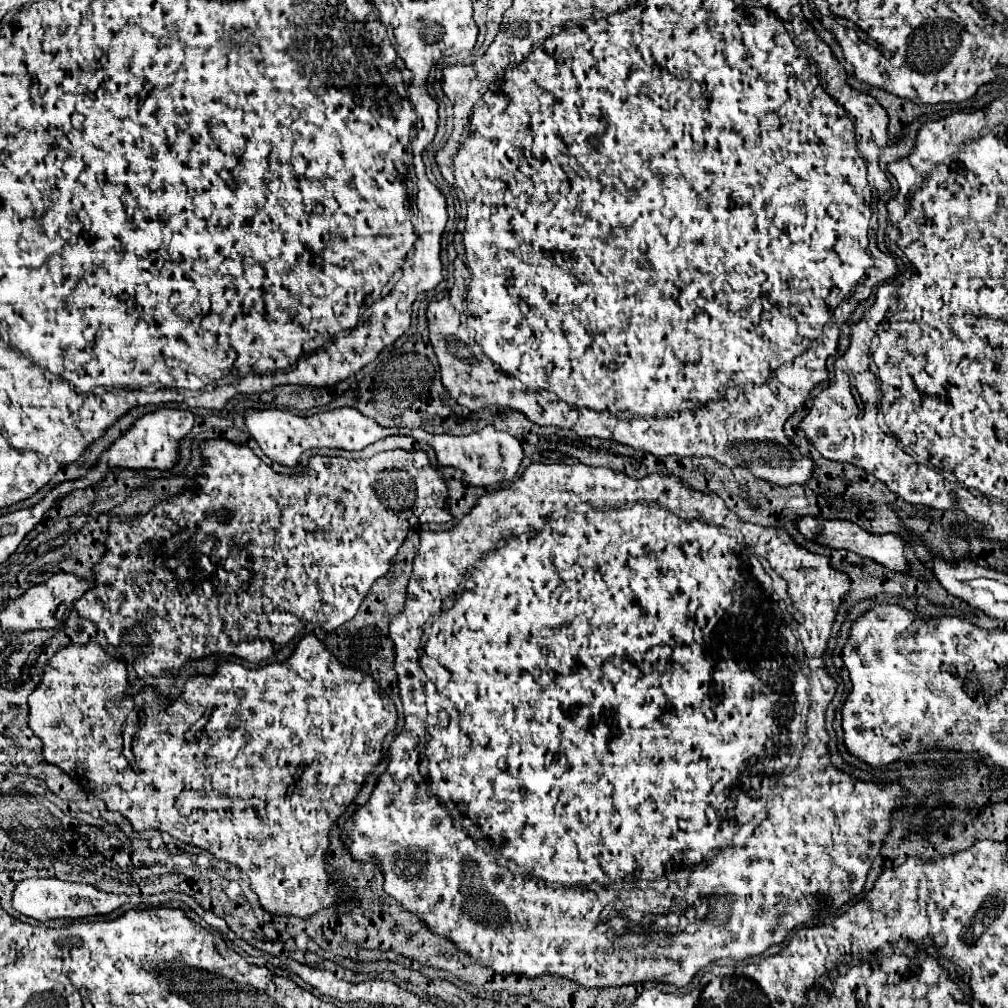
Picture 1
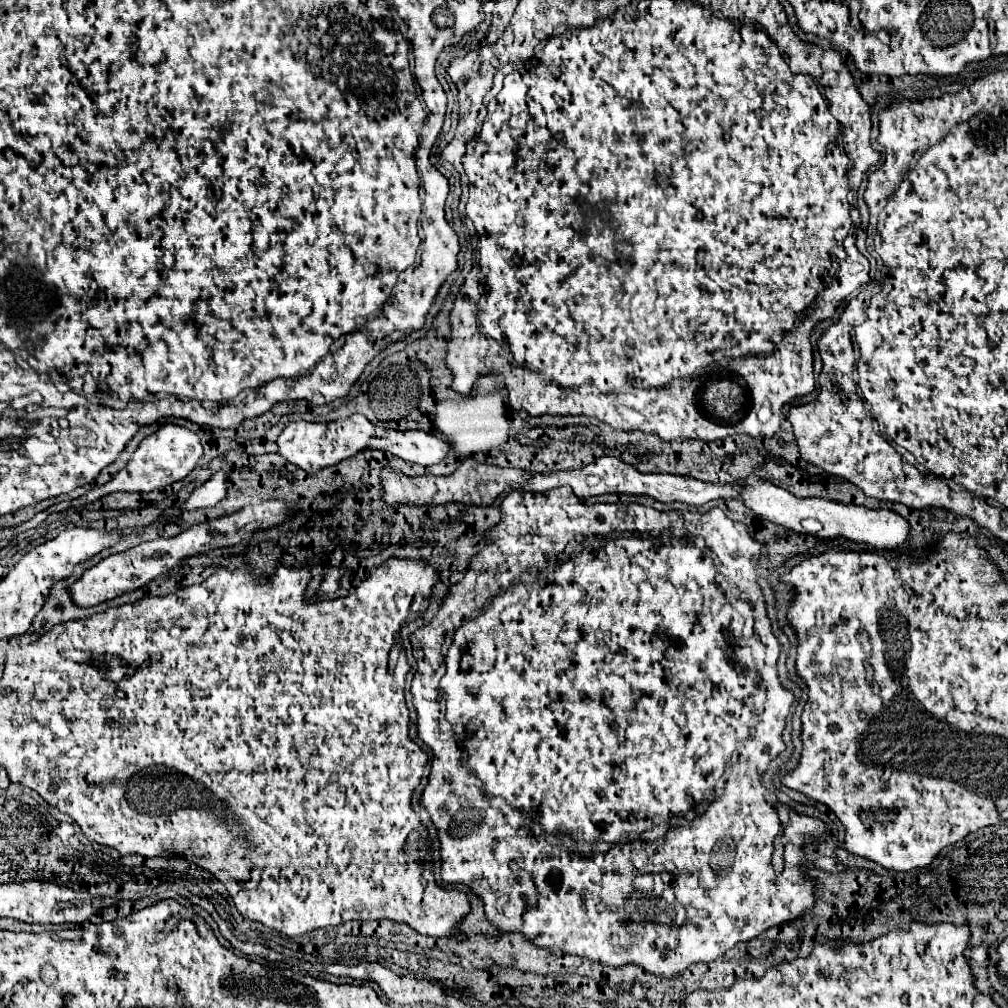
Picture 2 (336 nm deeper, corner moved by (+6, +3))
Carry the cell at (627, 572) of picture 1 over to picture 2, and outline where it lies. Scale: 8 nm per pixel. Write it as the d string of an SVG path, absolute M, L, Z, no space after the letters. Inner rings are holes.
M515 488L515 490L501 502L501 522L499 522L497 526L493 526L493 530L489 528L489 530L485 532L487 544L485 544L485 548L483 548L479 554L475 554L475 556L471 558L469 568L465 570L463 580L457 582L457 584L453 584L453 586L449 588L449 592L445 594L445 598L443 598L443 602L441 602L441 610L437 612L437 616L435 616L427 626L423 626L423 628L417 630L415 634L411 634L409 640L411 640L411 644L413 644L413 656L417 658L417 672L415 672L413 684L411 684L413 704L415 704L415 708L417 708L417 734L419 734L419 738L423 740L423 744L425 744L429 750L433 750L431 772L428 777L428 784L421 794L421 806L429 812L429 816L431 816L431 820L433 820L437 832L439 832L439 844L441 844L441 880L443 880L445 884L451 884L451 882L453 882L453 884L465 884L465 886L469 886L471 892L473 892L477 898L483 900L485 916L487 916L487 920L489 920L497 930L503 930L503 932L519 932L519 934L523 934L531 944L535 944L535 946L539 946L539 948L547 948L547 950L557 948L557 950L561 950L561 952L565 952L565 954L581 956L581 958L587 958L587 960L591 960L591 962L601 962L601 964L607 964L607 966L613 966L613 968L621 968L621 966L627 966L627 964L637 964L637 966L645 968L645 970L651 972L651 974L671 978L671 976L683 974L691 964L715 960L715 958L723 956L727 950L731 950L737 942L747 942L747 940L751 940L751 938L763 934L765 930L769 930L769 928L773 928L773 926L779 926L779 924L783 924L783 922L787 922L787 920L795 920L795 918L803 916L805 910L813 908L813 906L815 906L815 886L817 886L817 882L815 882L813 878L807 878L807 872L805 872L805 870L807 870L807 850L811 850L811 846L817 846L817 844L821 844L821 842L825 842L825 840L831 840L831 830L829 830L829 826L827 826L823 820L813 818L813 816L798 814L793 812L793 810L790 812L790 818L786 828L783 828L783 824L781 824L781 820L779 820L779 816L777 816L775 806L769 804L769 802L765 800L767 788L763 786L761 780L763 780L763 774L765 774L767 768L769 768L769 762L775 760L779 754L785 752L785 742L783 742L785 718L787 718L787 714L789 714L789 710L791 710L791 704L795 702L795 694L793 694L791 690L787 690L787 688L779 682L777 658L779 658L779 652L781 652L781 644L777 642L777 636L775 636L773 630L771 630L771 620L767 618L767 604L765 604L765 598L763 598L761 588L759 588L759 584L757 583L757 570L755 570L755 568L757 568L761 549L764 545L757 542L757 540L749 534L749 528L745 526L743 522L735 522L735 520L727 518L727 516L723 514L721 508L711 508L709 512L705 512L705 514L701 514L701 516L699 516L699 514L691 514L691 522L687 524L691 534L701 534L701 536L705 538L705 544L707 544L713 552L717 552L717 556L719 556L719 560L721 560L721 566L718 568L718 571L717 564L713 562L713 558L707 558L705 550L699 550L699 548L693 546L691 542L681 542L679 538L653 538L653 536L613 536L613 538L609 538L609 534L623 534L625 530L639 530L639 532L649 532L649 534L661 534L661 528L657 528L657 526L665 526L665 512L659 512L659 510L653 510L653 508L647 508L647 506L641 506L641 504L637 504L637 502L635 502L635 504L627 504L627 506L619 506L619 508L617 508L617 504L585 504L581 498L577 498L577 496L573 494L571 488L553 488L553 490L545 492L545 494L533 494L533 492L525 492L523 488ZM597 536L607 538L605 542L601 542L601 546L597 546L597 550L581 550L581 552L571 552L571 554L569 554L569 550L577 550L577 546L583 546L589 538L597 538ZM561 552L563 552L563 554L569 554L569 558L563 560L563 562L561 562L561 558L563 558ZM557 562L561 562L561 564L555 566ZM549 566L555 566L555 570L547 572L547 576L545 576L543 580L535 580L535 582L527 582L527 584L519 582L521 578L533 578L533 576L537 576L537 574L529 574L529 570L535 570L535 572L539 570L539 572L541 572L541 570L549 570ZM513 568L515 568L515 570L513 570ZM723 578L727 582L723 582ZM509 582L517 582L517 584L511 584L511 586L509 586ZM501 586L509 586L509 588L497 594L497 590L501 590ZM493 594L497 594L497 596L493 598ZM489 598L493 598L493 602L491 602L487 608L483 608L481 614L479 614L477 618L465 620L463 626L461 626L461 618L469 618L469 614L473 614L473 606L485 606L485 602L489 602ZM733 607L741 607L741 609L738 609L739 612L737 612ZM739 613L742 616L739 616ZM743 624L745 624L744 628ZM453 626L461 626L461 628L455 630L451 646L449 646L449 638L437 638L437 642L431 640L431 638L427 638L427 636L445 636L445 634L449 634L449 630L453 630ZM745 637L749 638L748 640L749 644L751 642L751 646L747 644L747 638ZM445 646L449 646L447 656L443 656L443 648L445 648ZM443 658L445 658L445 664L443 664ZM445 666L447 666L447 672L445 672ZM441 674L445 674L445 676L441 678ZM759 674L761 674L761 676L759 676ZM557 678L563 678L563 682L559 682ZM439 680L441 680L441 688L443 688L445 694L441 694ZM445 696L447 696L447 712L445 712ZM443 716L445 716L445 718L443 718ZM451 726L453 726L453 734L455 734L457 740L453 740L453 736L451 736ZM749 734L751 734L751 738L749 738ZM747 738L749 738L749 740L747 740ZM743 740L745 740L745 742L743 742ZM457 742L459 742L459 744L457 744ZM741 742L743 742L743 744L741 744ZM739 744L741 744L741 750L739 750ZM461 746L463 746L465 752L467 752L467 766L469 766L469 770L471 770L471 774L473 774L475 778L469 774L469 770L467 770L467 766L465 766L465 754L463 754L463 748L461 748ZM737 750L739 750L739 758L733 762ZM731 764L733 764L733 766L731 766ZM729 766L731 766L731 768L729 768ZM727 770L729 770L729 774L727 774L725 796L721 796L721 798L717 798L715 802L711 802L711 800L717 796L717 784L719 784L721 780L725 780L725 772L727 772ZM477 778L483 782L485 792L481 790L481 782L479 782ZM427 792L431 792L431 796L429 796ZM485 794L505 798L505 802L507 802L513 810L509 810L509 806L505 806L505 802L489 802L489 796L485 796ZM703 802L711 802L711 804L709 804L707 810L705 810L703 814L699 814L693 822L687 820L687 824L683 824L683 826L673 826L673 828L667 830L667 834L665 834L665 846L629 842L629 840L641 838L641 836L643 836L645 832L649 832L653 826L659 826L659 824L671 826L673 818L677 818L679 814L693 812L693 810L697 808L697 804L703 804ZM527 814L531 814L531 818L537 818L537 822L539 822L539 826L541 826L541 830L543 830L545 836L553 836L553 838L571 838L571 840L575 840L575 842L587 842L587 844L605 842L605 844L617 844L617 846L611 846L607 852L601 852L601 850L591 850L591 848L589 848L589 850L577 850L577 848L573 848L573 846L567 848L567 846L561 844L561 842L559 842L559 844L557 844L557 842L551 844L549 840L539 838L537 834L533 834L533 832L527 828L527 824L525 824L525 816L527 816ZM477 824L479 824L479 826L477 826ZM717 836L719 836L719 838L717 838ZM619 842L625 842L625 844L619 844ZM561 850L565 850L565 854L569 854L569 858L572 859L561 858ZM579 862L581 864L579 864ZM669 862L675 866L673 878L677 878L677 886L673 886L673 892L675 892L675 896L677 896L677 902L675 902L673 906L665 906L665 904L661 904L661 902L649 902L649 900L641 898L641 894L637 894L637 890L629 890L629 880L631 880L631 878L635 878L637 874L647 874L647 870L653 870L653 866L659 866L659 868L663 866L663 868L665 868L665 864L669 864ZM577 870L582 870L582 872L577 872ZM517 874L525 874L525 882L521 882L521 890L513 894L513 886L517 886ZM607 880L609 880L609 882L607 882ZM607 884L609 884L609 886L607 886ZM519 896L521 896L521 898L519 898Z

